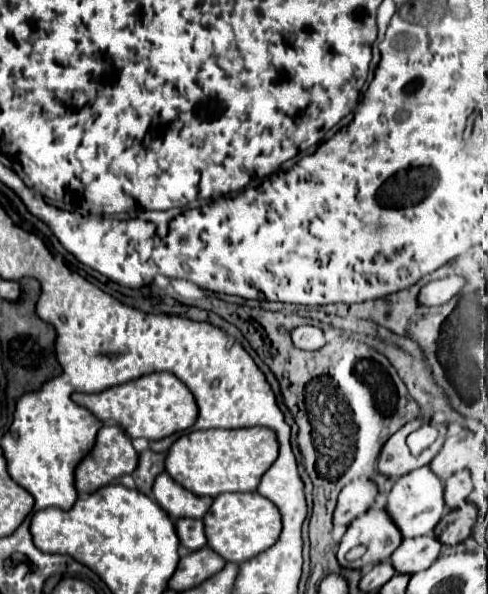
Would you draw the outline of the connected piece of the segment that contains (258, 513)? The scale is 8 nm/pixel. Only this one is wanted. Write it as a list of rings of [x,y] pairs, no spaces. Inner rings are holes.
[[[257,491],[255,493],[221,493],[219,497],[215,497],[203,521],[205,521],[205,535],[209,541],[209,547],[233,563],[243,563],[263,553],[279,539],[279,533],[281,533],[279,509],[275,507],[275,503],[259,495]]]

